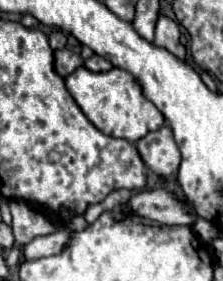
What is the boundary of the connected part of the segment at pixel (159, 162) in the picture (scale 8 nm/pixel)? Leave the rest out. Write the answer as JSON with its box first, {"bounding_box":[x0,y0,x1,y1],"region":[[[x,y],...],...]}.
{"bounding_box":[137,124,181,176],"region":[[[165,124],[155,132],[149,132],[143,136],[137,144],[137,150],[149,170],[153,170],[159,176],[171,176],[179,170],[181,154],[175,144],[171,128]]]}

